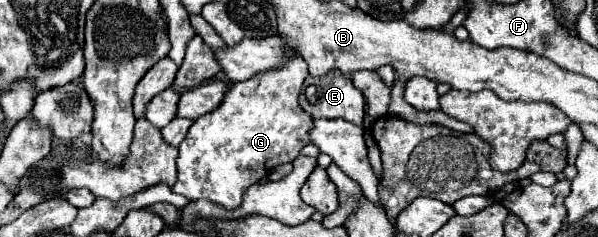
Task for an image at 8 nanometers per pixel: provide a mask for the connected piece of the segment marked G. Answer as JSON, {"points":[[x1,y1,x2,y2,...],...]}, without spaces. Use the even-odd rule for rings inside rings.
{"points":[[293,57,283,69,265,71,245,83,231,85,223,103,215,111,195,119,179,145,179,179,173,191,191,201,209,199,235,209,249,185,263,179,273,167,293,163,309,143,307,131,313,121,297,101,307,77,307,63]]}

